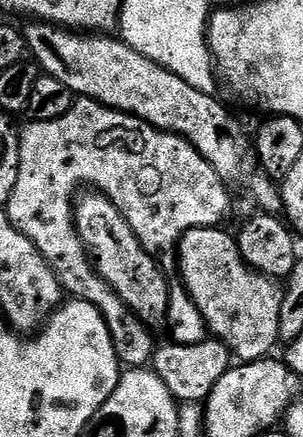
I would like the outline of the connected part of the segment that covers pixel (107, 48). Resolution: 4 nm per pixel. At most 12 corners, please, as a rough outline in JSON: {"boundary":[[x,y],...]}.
{"boundary":[[23,28],[73,96],[180,135],[266,215],[284,210],[250,135],[116,37]]}

